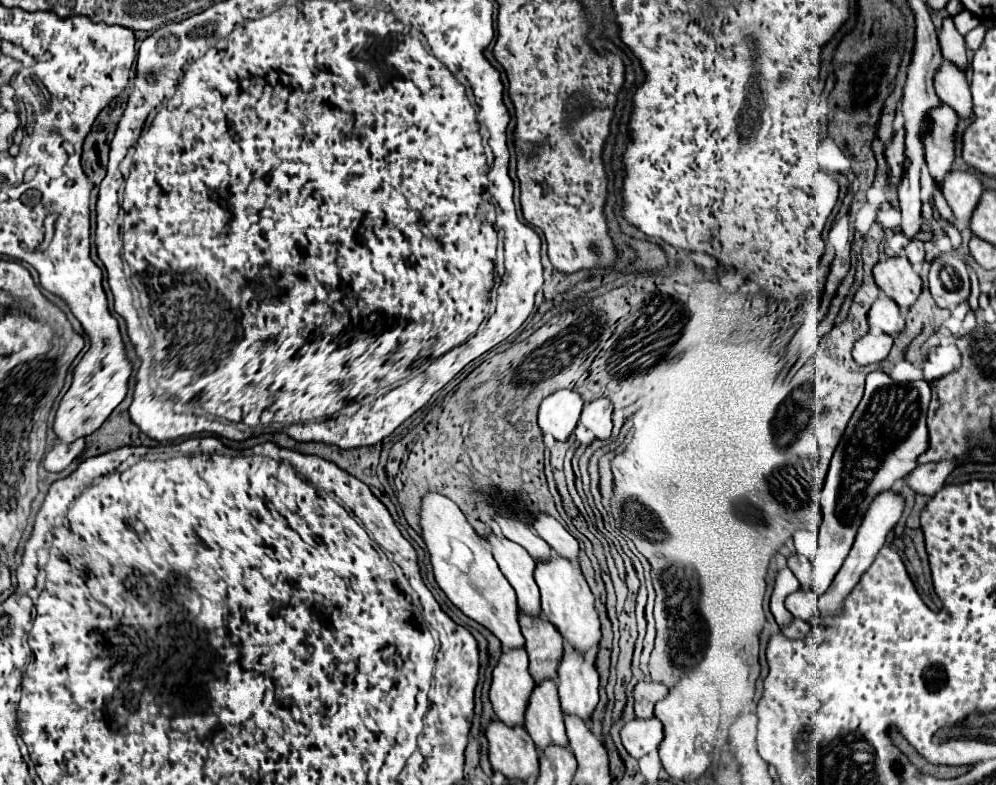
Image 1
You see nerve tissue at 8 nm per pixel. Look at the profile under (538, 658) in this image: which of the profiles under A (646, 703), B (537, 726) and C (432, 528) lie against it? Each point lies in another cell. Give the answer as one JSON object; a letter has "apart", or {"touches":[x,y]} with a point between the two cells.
{"A":"apart","B":{"touches":[546,679]},"C":{"touches":[520,627]}}

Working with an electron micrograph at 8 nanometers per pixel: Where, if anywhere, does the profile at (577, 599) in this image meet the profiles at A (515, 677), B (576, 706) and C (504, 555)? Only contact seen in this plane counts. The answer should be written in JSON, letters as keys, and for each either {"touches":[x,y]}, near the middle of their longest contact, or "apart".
{"A":"apart","B":{"touches":[575,648]},"C":{"touches":[538,586]}}

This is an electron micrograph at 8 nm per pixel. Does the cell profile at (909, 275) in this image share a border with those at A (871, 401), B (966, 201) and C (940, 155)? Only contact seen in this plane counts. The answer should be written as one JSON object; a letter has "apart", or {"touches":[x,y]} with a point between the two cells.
{"A":"apart","B":"apart","C":"apart"}

